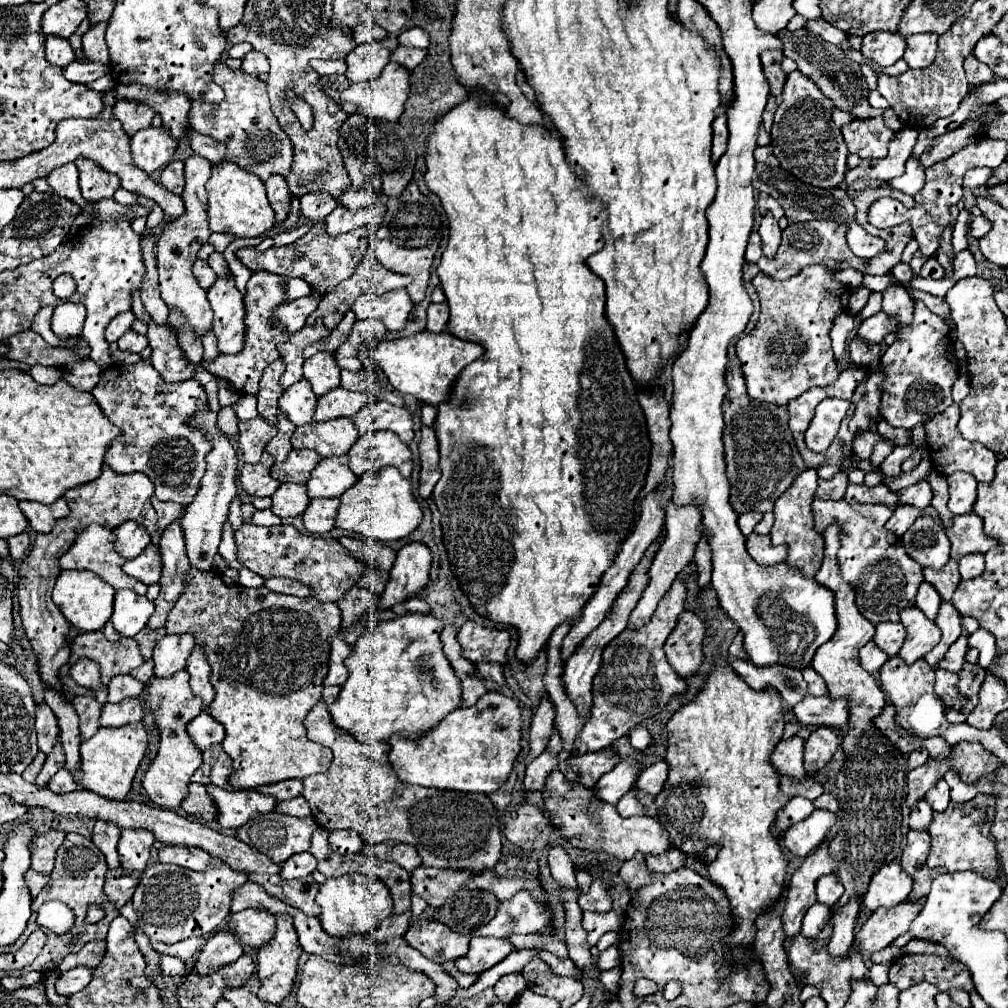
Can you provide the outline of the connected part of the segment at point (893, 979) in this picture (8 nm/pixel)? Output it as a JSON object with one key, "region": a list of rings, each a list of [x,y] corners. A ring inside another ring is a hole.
{"region":[[[932,953],[920,955],[902,955],[890,967],[890,983],[896,985],[900,991],[930,981],[940,991],[950,991],[960,987],[964,991],[972,991],[972,975],[966,965],[952,957],[940,957]]]}

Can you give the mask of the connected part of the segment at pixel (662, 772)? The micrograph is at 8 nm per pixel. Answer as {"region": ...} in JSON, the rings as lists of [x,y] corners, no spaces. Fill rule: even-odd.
{"region":[[[658,761],[642,771],[642,775],[636,781],[636,787],[650,795],[658,795],[662,791],[666,777],[668,777],[668,765],[664,761]]]}

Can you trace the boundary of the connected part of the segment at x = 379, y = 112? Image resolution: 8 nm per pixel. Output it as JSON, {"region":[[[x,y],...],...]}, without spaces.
{"region":[[[388,63],[378,79],[352,83],[342,95],[342,101],[358,105],[358,113],[396,123],[404,113],[404,103],[410,93],[410,71],[404,65]]]}

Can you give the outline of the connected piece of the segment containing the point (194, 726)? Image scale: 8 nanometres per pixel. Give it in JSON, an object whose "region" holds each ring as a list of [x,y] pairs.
{"region":[[[204,711],[188,723],[188,735],[196,745],[200,745],[200,749],[206,749],[208,745],[222,743],[224,727]]]}

